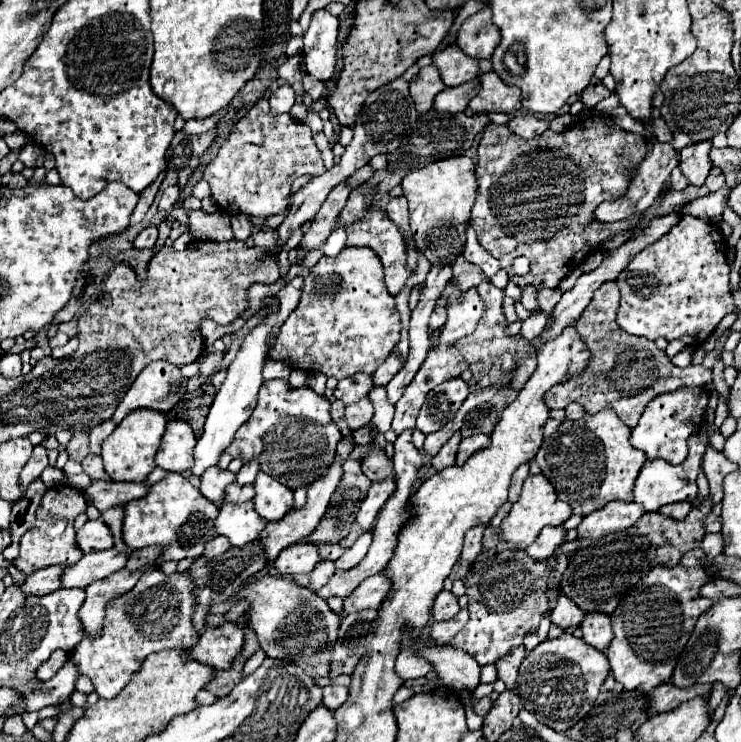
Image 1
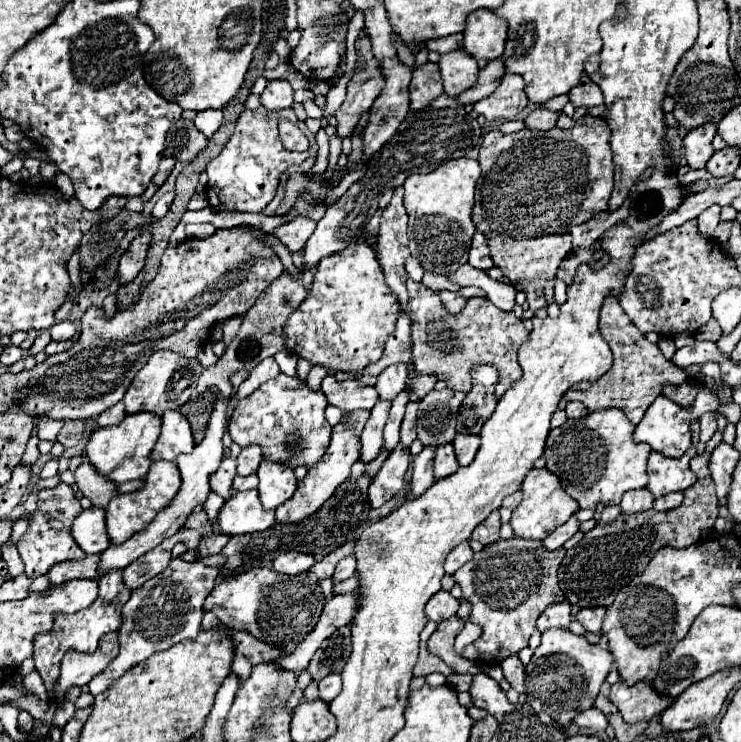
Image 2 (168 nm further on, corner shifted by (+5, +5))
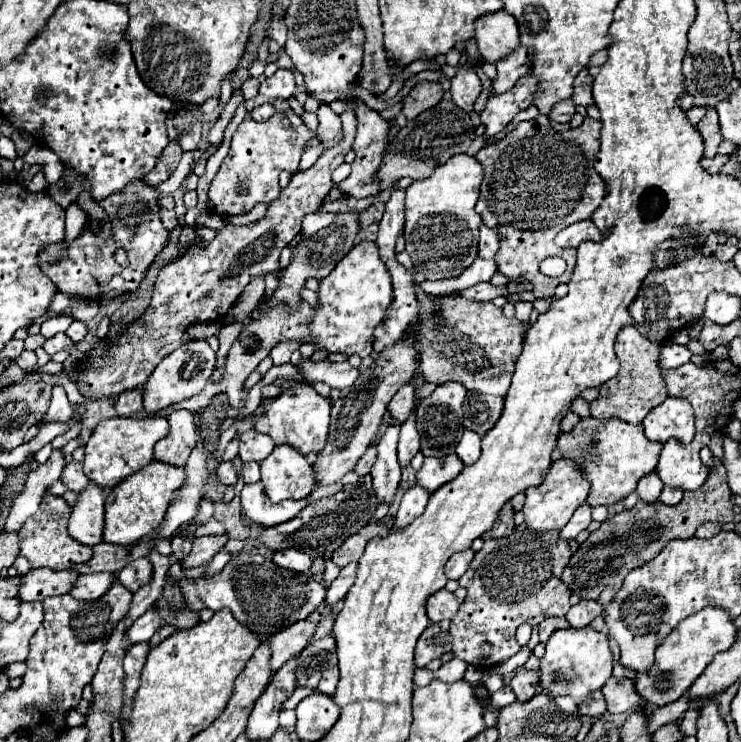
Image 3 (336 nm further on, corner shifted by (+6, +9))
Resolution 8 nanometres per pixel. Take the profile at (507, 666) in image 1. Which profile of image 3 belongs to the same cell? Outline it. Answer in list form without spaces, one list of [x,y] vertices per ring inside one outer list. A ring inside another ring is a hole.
[[[520,668],[516,672],[516,676],[512,678],[510,688],[514,690],[514,694],[516,694],[516,698],[520,702],[528,702],[536,694],[536,690],[538,690],[538,670]]]

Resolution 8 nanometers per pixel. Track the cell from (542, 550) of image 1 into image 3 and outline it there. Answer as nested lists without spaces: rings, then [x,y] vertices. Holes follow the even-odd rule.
[[[584,502],[576,512],[574,516],[570,518],[570,522],[560,530],[560,536],[562,538],[576,538],[582,530],[586,530],[592,522],[592,508]]]

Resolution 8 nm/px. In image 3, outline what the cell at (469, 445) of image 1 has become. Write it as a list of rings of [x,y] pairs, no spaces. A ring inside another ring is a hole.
[[[464,430],[462,434],[462,440],[460,444],[456,446],[456,454],[458,458],[468,466],[468,464],[474,464],[478,458],[480,458],[480,436],[474,434],[472,430]]]

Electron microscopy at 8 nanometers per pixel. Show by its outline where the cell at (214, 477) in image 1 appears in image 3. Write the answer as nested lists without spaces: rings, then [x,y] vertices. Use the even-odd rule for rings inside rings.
[[[224,462],[224,464],[220,464],[220,466],[216,468],[216,474],[218,474],[220,482],[226,484],[226,486],[232,486],[232,484],[238,482],[238,474],[236,474],[232,462]]]

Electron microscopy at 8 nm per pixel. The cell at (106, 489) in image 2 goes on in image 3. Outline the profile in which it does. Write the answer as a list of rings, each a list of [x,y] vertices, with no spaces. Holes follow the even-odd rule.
[[[70,462],[64,470],[62,470],[62,484],[72,490],[72,492],[82,492],[86,486],[88,486],[88,478],[82,470],[82,464],[80,462]]]

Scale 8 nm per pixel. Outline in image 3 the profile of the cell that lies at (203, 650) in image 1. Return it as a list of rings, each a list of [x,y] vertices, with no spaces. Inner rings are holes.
[[[300,620],[292,626],[288,626],[286,630],[280,630],[278,634],[268,636],[268,640],[264,640],[264,642],[270,642],[272,652],[274,652],[270,666],[274,670],[278,670],[286,664],[286,660],[292,660],[294,656],[298,656],[312,642],[316,624],[318,622],[314,622],[314,620]]]

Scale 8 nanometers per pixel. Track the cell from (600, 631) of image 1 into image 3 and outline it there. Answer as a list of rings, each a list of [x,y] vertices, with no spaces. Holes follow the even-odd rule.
[[[580,600],[576,606],[570,608],[566,620],[572,628],[586,628],[596,616],[602,614],[602,606],[594,600]]]

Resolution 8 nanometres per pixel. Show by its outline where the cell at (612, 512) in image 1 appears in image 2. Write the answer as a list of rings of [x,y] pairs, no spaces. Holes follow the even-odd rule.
[[[645,488],[641,490],[629,490],[627,494],[623,494],[623,500],[619,504],[621,508],[621,514],[639,514],[639,512],[645,512],[645,510],[651,510],[653,508],[653,496],[647,494]]]

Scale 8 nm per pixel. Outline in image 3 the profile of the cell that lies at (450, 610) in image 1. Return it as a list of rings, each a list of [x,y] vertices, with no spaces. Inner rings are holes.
[[[446,588],[444,590],[438,590],[436,594],[432,594],[428,598],[428,604],[426,604],[428,618],[432,622],[440,622],[444,618],[454,618],[454,614],[458,612],[458,608],[460,608],[460,602]]]

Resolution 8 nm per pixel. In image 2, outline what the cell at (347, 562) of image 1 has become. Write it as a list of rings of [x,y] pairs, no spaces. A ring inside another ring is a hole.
[[[347,556],[343,560],[337,562],[337,568],[335,568],[335,574],[333,578],[335,580],[345,580],[345,578],[351,578],[357,570],[357,558],[355,556]]]

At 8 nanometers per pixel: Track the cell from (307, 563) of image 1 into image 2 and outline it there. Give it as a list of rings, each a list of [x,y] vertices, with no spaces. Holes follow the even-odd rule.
[[[287,552],[287,554],[279,554],[273,560],[273,570],[279,574],[299,574],[309,570],[313,564],[315,564],[315,558],[311,554]]]

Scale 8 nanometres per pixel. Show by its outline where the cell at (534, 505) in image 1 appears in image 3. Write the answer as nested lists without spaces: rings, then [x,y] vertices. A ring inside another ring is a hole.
[[[564,458],[554,462],[544,482],[536,488],[526,490],[526,504],[522,508],[526,526],[536,532],[562,530],[562,526],[566,526],[566,522],[572,518],[574,510],[586,502],[588,492],[590,492],[590,482],[584,478],[584,472],[582,468],[576,466],[576,462],[568,462]]]

